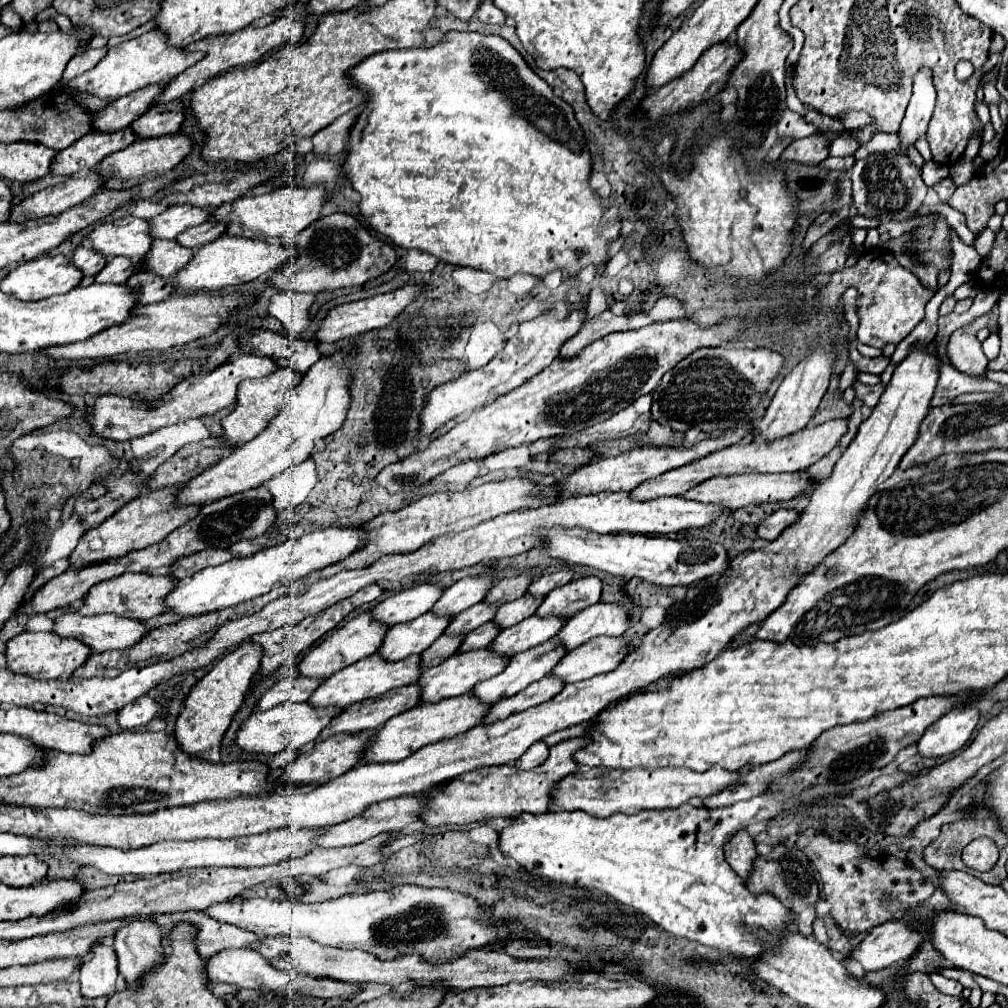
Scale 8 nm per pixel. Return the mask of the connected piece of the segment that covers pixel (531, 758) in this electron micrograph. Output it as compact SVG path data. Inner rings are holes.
M537 741L537 743L533 743L533 745L515 761L515 767L519 767L519 769L535 769L535 767L539 767L541 763L545 763L547 755L549 755L549 747L547 747L543 741Z

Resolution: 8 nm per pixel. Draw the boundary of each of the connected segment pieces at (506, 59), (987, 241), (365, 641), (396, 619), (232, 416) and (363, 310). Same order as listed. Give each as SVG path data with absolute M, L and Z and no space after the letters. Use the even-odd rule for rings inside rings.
M447 33L445 41L433 47L419 49L395 49L375 53L351 69L353 83L367 93L367 105L371 105L369 125L365 127L363 141L355 145L345 161L345 171L353 181L353 187L361 193L361 215L373 227L373 231L389 237L403 249L419 249L435 255L439 261L473 267L493 273L497 279L509 279L517 273L529 273L545 277L551 271L565 271L569 277L577 277L581 269L595 265L597 271L605 271L609 245L623 237L621 217L613 217L603 223L605 205L603 199L589 187L591 175L591 153L585 143L581 125L575 119L573 107L553 95L553 89L525 63L525 59L499 35L481 33Z
M985 229L985 231L975 239L975 249L977 249L977 253L979 253L981 257L989 255L989 251L991 251L991 247L993 247L993 241L995 241L993 231L991 231L991 229Z
M371 611L359 613L355 619L347 621L341 629L337 629L335 633L331 633L323 643L319 643L315 649L311 649L305 659L299 663L299 675L313 675L313 677L329 677L333 673L337 673L339 669L357 663L359 659L365 659L369 655L373 655L383 639L385 639L385 631L389 631L389 627L385 627L385 623L377 623L371 615Z
M423 583L423 585L411 587L411 589L399 591L399 593L387 597L385 601L381 601L373 609L373 615L375 615L375 619L385 621L389 625L413 621L419 615L431 611L431 607L439 601L443 591L445 591L445 587L439 583Z
M289 367L277 369L275 373L271 373L271 375L263 377L263 379L243 381L241 387L239 387L239 393L237 393L237 409L221 419L221 425L223 425L221 439L229 447L239 447L241 443L247 443L249 439L257 437L269 425L269 419L273 419L281 411L281 407L285 407L289 391L295 385L299 385L299 381L301 381L301 375L295 373Z
M401 287L399 291L391 291L385 295L377 295L377 297L369 297L363 301L355 301L355 303L345 303L345 305L337 305L329 311L329 315L323 319L319 333L317 333L317 341L321 343L333 343L337 339L345 339L345 337L355 337L367 331L373 331L377 327L389 325L409 303L413 303L413 299L419 295L421 287Z

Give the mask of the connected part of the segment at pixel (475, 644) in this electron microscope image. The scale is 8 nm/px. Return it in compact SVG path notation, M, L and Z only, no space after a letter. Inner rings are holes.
M493 621L477 627L475 631L471 631L465 637L465 641L463 641L463 645L461 645L459 651L473 651L473 649L485 649L485 647L489 647L489 643L493 641L493 635L497 635L497 631L501 631L501 629Z

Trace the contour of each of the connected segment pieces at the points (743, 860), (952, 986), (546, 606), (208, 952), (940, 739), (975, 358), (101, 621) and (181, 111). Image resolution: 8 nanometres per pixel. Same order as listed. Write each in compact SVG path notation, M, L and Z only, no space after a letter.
M747 829L737 831L737 835L733 835L733 839L729 839L729 843L725 843L727 863L743 879L747 879L749 871L753 869L753 859L755 857L757 857L755 843L753 843L753 837L747 833Z
M929 975L931 977L931 981L933 981L933 985L941 991L941 993L945 993L945 995L955 995L955 997L959 997L963 1003L965 1003L965 999L963 999L963 995L961 995L961 991L963 991L963 987L957 983L957 981L953 981L953 979L947 979L947 977L943 977L943 975Z
M581 577L563 587L553 589L543 605L537 609L537 615L559 615L573 617L577 611L599 603L603 583L599 577Z
M185 911L185 913L165 913L165 915L149 915L145 917L161 927L163 941L167 939L167 929L173 923L193 923L197 927L195 933L195 947L197 951L207 959L223 949L243 949L255 939L259 939L255 933L239 929L235 925L219 923L215 919L209 919L203 911Z
M975 705L961 707L945 713L937 723L933 723L921 737L919 755L921 757L945 757L959 751L971 737L979 721L979 709Z
M991 311L983 315L982 318L978 318L965 325L963 329L955 331L951 337L949 337L949 345L947 345L947 357L949 357L949 363L959 369L961 373L965 375L971 375L971 377L979 377L979 379L985 379L985 373L987 373L987 357L985 353L981 351L981 343L977 341L977 331L981 327L985 327L989 321Z
M67 613L55 619L55 633L61 637L77 637L87 643L95 653L111 649L129 649L139 643L151 629L145 623L129 617L117 617L111 613L83 617Z
M175 99L151 107L131 127L139 137L161 137L177 133L183 119L185 119L185 105L181 99Z

